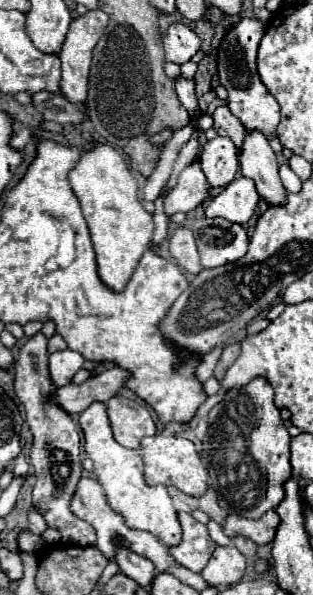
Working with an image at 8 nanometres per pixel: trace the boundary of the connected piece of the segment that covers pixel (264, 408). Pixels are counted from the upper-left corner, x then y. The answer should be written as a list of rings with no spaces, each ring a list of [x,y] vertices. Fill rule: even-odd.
[[[262,376],[252,378],[242,388],[232,388],[208,414],[208,438],[204,442],[202,460],[210,472],[210,486],[218,494],[218,504],[246,518],[258,518],[264,512],[276,508],[284,498],[284,482],[292,476],[290,468],[290,434],[280,418],[280,410],[274,406],[274,388]]]

